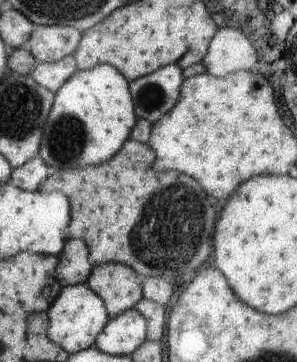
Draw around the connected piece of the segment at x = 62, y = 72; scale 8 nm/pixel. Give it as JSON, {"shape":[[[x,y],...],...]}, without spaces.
{"shape":[[[70,54],[55,62],[37,64],[29,76],[38,85],[49,89],[52,93],[56,93],[77,70],[74,56]]]}

